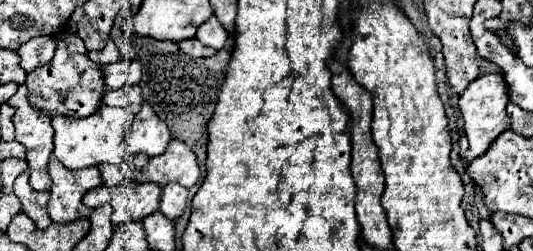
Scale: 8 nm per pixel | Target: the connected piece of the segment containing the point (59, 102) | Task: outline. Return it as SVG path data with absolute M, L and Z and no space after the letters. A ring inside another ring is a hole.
M58 34L56 36L56 54L48 66L40 66L26 78L28 102L42 110L44 114L60 114L68 118L92 116L102 106L104 96L104 76L96 62L90 60L86 46L76 34Z

